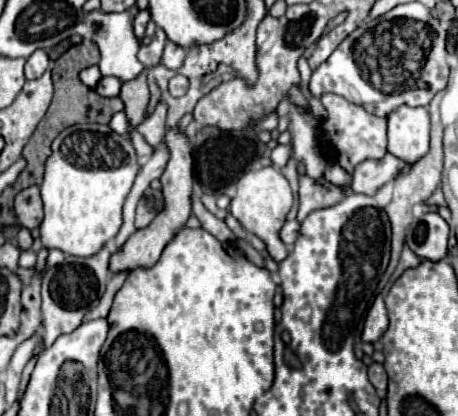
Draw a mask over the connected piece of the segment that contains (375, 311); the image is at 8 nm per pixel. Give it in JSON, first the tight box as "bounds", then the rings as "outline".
{"bounds":[362,296,388,342],"outline":[[[378,296],[366,316],[364,330],[362,330],[362,340],[364,342],[376,342],[388,328],[388,314],[382,296]]]}

